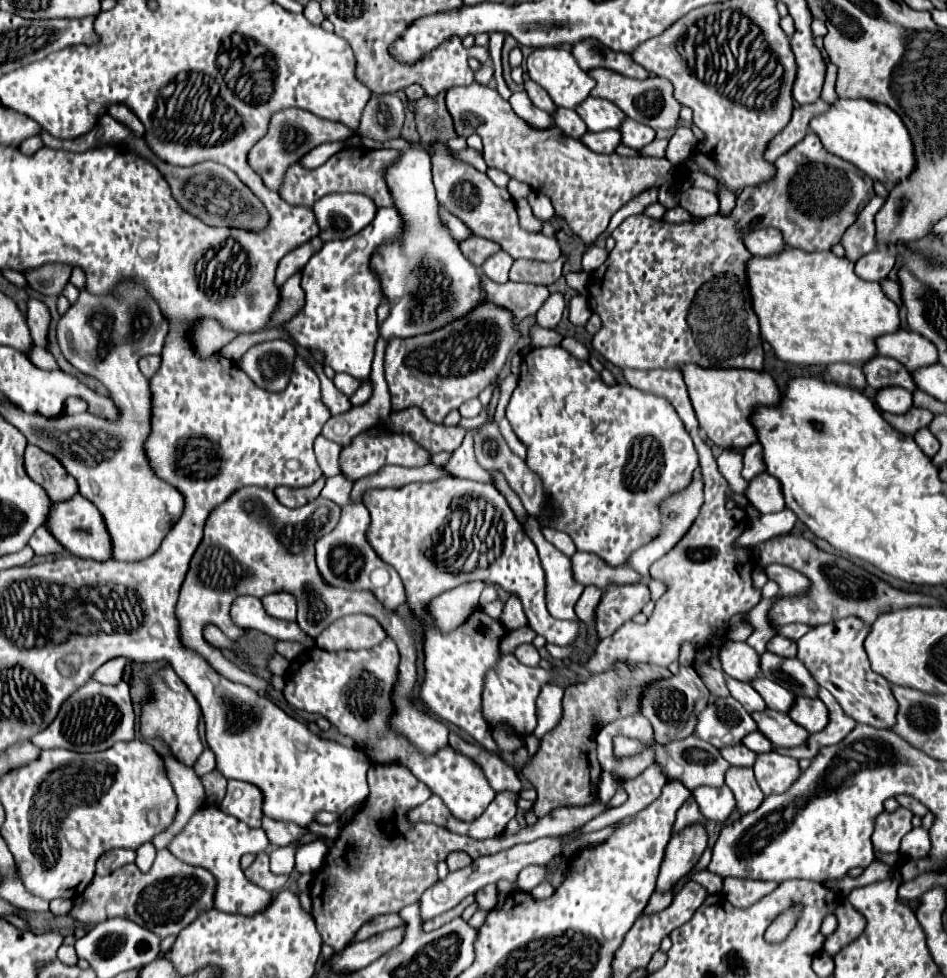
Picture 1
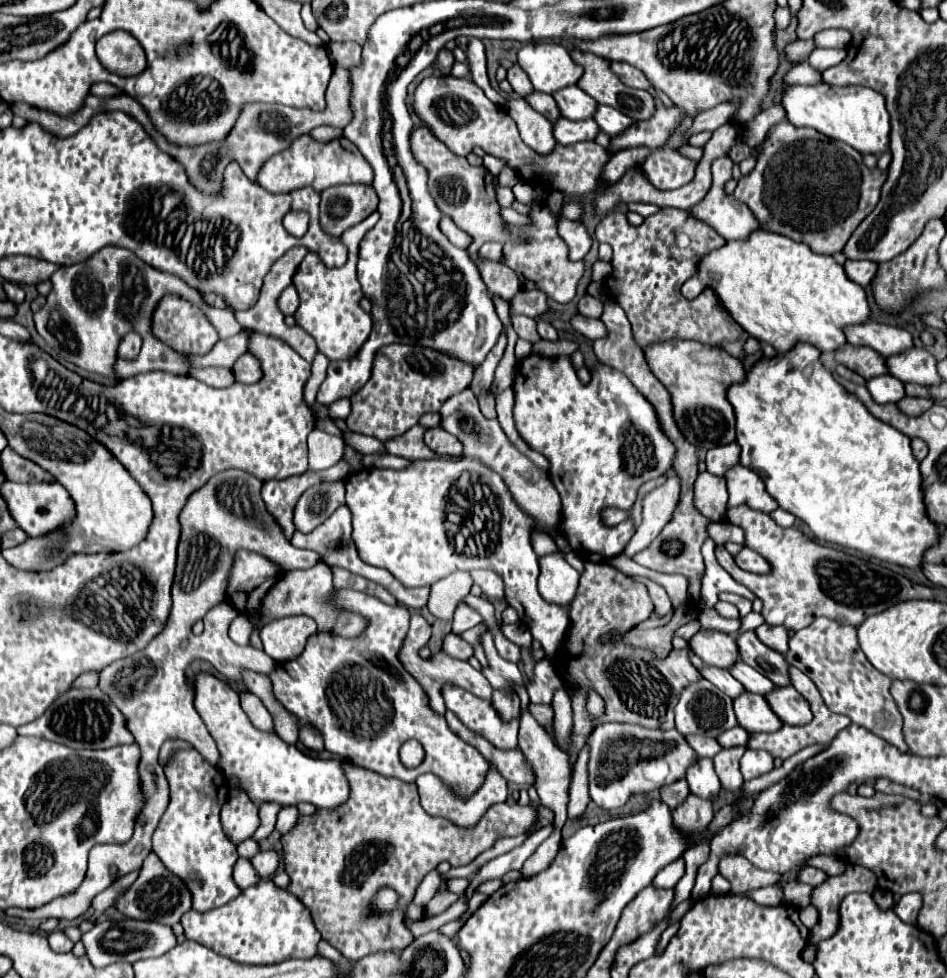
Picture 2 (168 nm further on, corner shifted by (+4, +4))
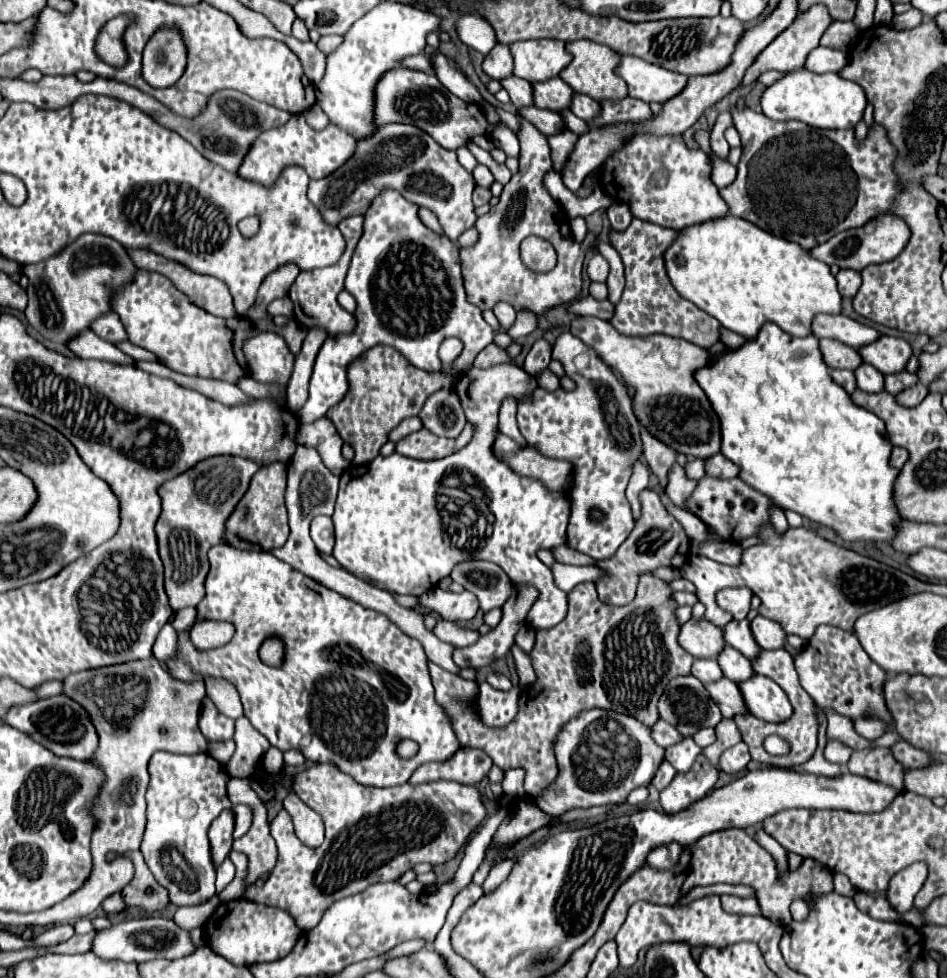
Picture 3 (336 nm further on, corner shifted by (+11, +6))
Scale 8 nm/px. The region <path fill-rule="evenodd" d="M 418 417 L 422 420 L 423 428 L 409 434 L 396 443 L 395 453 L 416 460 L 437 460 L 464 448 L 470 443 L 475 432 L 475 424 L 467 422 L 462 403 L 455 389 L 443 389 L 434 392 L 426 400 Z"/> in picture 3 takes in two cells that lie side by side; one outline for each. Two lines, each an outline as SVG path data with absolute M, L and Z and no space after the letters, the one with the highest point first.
M455 389L434 392L426 400L418 417L423 427L439 437L454 439L464 431L466 414Z
M467 422L464 431L454 439L435 436L426 427L409 434L396 443L395 453L416 460L437 460L464 448L470 443L475 432L475 424Z

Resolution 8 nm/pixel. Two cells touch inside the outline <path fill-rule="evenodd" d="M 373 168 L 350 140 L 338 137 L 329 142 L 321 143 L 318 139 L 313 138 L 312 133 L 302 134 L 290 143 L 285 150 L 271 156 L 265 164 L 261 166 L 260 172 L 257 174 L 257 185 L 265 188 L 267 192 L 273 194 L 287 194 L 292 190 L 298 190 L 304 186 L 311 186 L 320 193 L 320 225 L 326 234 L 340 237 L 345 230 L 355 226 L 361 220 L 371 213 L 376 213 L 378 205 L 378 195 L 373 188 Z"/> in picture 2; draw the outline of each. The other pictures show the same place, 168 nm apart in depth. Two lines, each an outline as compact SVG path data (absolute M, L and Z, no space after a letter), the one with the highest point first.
M306 133L294 139L285 150L266 160L256 181L257 185L273 194L287 194L304 186L311 186L320 193L325 188L339 184L372 185L373 175L373 168L350 140L338 137L321 143L313 138L312 133Z
M339 184L320 192L320 225L326 234L340 237L371 213L376 213L378 195L372 185Z

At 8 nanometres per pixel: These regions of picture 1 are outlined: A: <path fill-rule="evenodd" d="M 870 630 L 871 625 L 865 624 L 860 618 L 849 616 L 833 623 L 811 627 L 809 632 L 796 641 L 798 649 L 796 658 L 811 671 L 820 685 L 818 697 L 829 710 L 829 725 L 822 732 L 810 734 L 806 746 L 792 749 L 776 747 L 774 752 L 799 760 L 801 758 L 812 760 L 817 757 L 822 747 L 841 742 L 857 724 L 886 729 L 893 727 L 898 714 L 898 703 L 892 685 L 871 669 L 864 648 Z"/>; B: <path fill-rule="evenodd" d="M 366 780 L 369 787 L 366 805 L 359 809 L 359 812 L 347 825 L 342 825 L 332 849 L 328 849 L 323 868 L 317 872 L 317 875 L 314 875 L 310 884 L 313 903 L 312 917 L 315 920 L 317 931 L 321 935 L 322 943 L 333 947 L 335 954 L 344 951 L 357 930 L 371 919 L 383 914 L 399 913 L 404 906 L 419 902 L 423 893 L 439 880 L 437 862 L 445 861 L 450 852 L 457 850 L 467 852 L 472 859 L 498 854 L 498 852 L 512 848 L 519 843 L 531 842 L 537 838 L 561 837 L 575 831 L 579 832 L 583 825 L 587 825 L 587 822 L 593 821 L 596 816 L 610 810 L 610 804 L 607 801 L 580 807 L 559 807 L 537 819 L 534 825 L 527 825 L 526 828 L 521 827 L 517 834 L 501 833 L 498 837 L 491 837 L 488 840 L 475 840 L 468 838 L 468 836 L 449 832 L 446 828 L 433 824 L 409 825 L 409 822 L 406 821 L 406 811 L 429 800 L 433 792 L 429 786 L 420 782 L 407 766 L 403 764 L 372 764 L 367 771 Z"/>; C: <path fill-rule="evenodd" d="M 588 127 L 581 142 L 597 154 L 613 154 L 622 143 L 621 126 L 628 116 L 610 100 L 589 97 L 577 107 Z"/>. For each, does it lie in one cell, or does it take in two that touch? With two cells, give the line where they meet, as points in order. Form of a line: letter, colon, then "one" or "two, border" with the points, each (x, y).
A: two, border (820, 687), (825, 687), (837, 700), (842, 709), (858, 723)
B: one
C: two, border (619, 129), (612, 128), (588, 132)

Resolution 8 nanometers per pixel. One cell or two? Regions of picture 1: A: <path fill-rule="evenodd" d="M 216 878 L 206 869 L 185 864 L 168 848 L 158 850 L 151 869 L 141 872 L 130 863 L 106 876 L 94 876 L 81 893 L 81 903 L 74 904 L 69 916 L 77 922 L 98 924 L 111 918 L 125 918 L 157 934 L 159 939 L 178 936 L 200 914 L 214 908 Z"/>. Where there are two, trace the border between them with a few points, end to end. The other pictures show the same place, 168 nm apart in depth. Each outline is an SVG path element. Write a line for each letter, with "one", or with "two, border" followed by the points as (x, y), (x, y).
A: one

